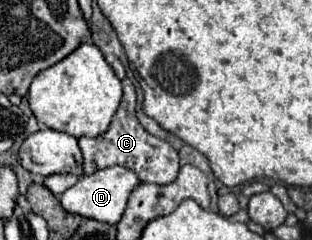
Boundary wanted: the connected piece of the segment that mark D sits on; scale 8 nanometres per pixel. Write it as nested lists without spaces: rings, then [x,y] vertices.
[[[106,167],[106,169],[98,169],[92,175],[82,175],[76,185],[72,185],[60,199],[62,207],[68,213],[74,215],[82,215],[88,219],[98,219],[104,223],[118,223],[122,219],[122,213],[126,209],[128,197],[132,195],[132,191],[140,185],[140,179],[134,171],[126,169],[126,167]]]

